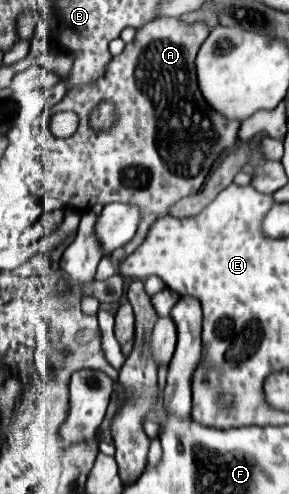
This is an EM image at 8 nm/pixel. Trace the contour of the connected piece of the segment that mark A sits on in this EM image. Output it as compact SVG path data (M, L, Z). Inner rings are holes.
M156 18L136 32L134 42L126 44L120 56L112 58L112 62L106 68L106 74L98 78L96 84L88 84L82 90L68 92L62 98L62 102L50 110L52 116L56 112L66 112L66 110L78 114L80 124L70 138L56 138L50 132L50 120L38 120L40 128L34 134L36 150L26 154L22 166L24 180L36 196L54 196L60 202L64 202L64 206L70 206L74 210L90 210L90 206L98 202L100 204L128 202L140 208L142 222L138 226L136 236L126 246L110 254L110 260L116 270L120 266L120 260L130 256L146 240L154 220L168 216L170 206L174 206L178 200L196 194L204 184L210 168L220 158L220 154L238 144L240 122L226 120L226 116L214 112L214 108L210 108L210 104L202 100L202 92L198 92L194 60L206 36L208 36L208 26L204 22L184 24L178 18ZM102 100L112 100L116 104L118 122L108 132L94 132L88 126L88 116L96 106L96 102Z

